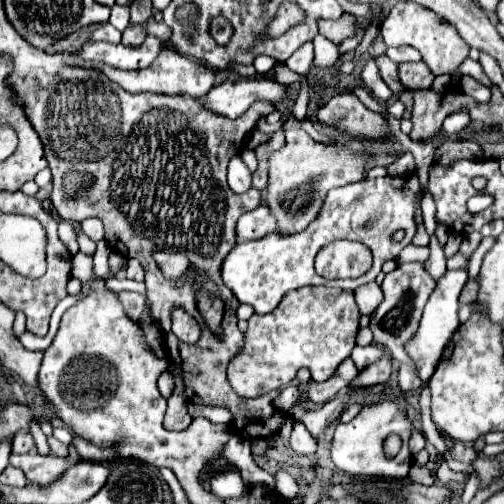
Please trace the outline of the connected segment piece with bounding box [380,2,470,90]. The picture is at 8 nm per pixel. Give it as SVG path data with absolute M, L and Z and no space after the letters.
M396 2L396 6L384 18L380 34L382 34L382 40L386 46L412 46L412 48L416 48L422 54L426 66L430 68L430 72L434 76L448 74L448 76L452 76L450 88L454 88L454 90L460 88L460 78L456 76L456 72L458 72L460 64L468 58L470 46L462 40L462 36L458 36L458 32L454 32L454 26L448 20L442 20L440 16L436 16L428 8L422 8L420 4Z

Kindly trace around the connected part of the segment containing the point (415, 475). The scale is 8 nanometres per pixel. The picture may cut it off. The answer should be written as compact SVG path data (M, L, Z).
M412 465L408 475L412 483L431 486L435 482L433 474L430 473L430 470L426 466L422 467Z

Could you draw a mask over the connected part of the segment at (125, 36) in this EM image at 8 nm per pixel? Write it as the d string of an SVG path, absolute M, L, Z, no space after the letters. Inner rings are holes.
M130 24L124 32L122 32L122 44L124 46L138 46L142 44L146 38L146 32L144 32L144 26L134 26Z

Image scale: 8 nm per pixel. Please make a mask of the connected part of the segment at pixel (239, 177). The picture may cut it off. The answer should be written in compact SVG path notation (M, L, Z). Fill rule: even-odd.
M234 156L228 166L228 184L236 194L244 194L250 188L250 170L244 166L240 156Z

